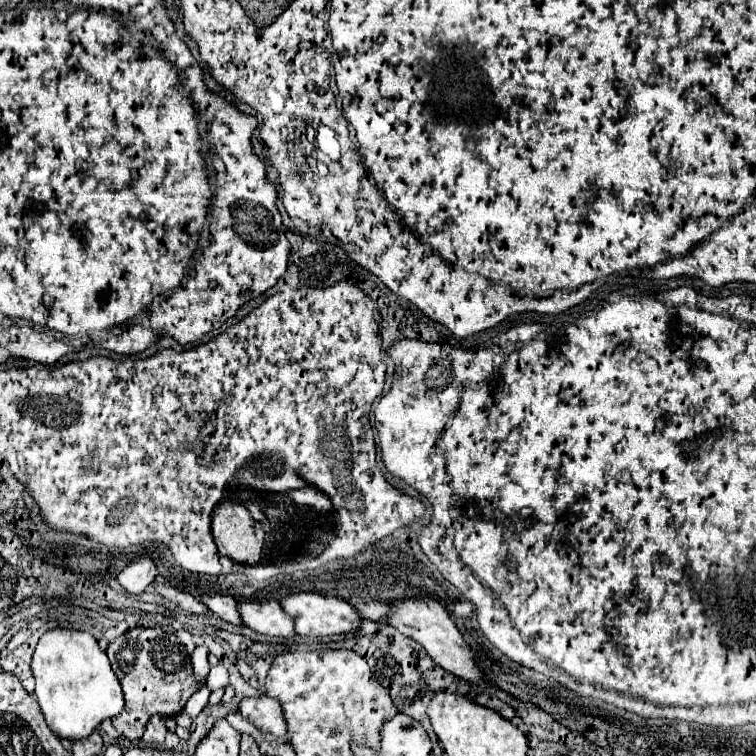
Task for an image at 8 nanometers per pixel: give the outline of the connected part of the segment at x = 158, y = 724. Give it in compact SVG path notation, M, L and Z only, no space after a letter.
M153 714L153 716L147 720L147 724L145 724L145 734L143 734L141 740L143 740L145 744L163 744L165 734L167 734L165 716Z

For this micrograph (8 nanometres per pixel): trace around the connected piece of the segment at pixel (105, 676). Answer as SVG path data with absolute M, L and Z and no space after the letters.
M71 628L47 630L33 652L31 662L37 680L35 694L49 728L67 740L87 738L105 718L115 718L123 710L123 690L111 670L107 654L99 648L93 634Z

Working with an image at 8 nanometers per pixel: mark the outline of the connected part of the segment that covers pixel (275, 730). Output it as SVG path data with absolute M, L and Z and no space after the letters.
M261 694L257 698L243 698L239 702L239 712L245 720L255 722L261 730L269 730L271 734L285 734L285 720L281 716L281 706L277 700Z

